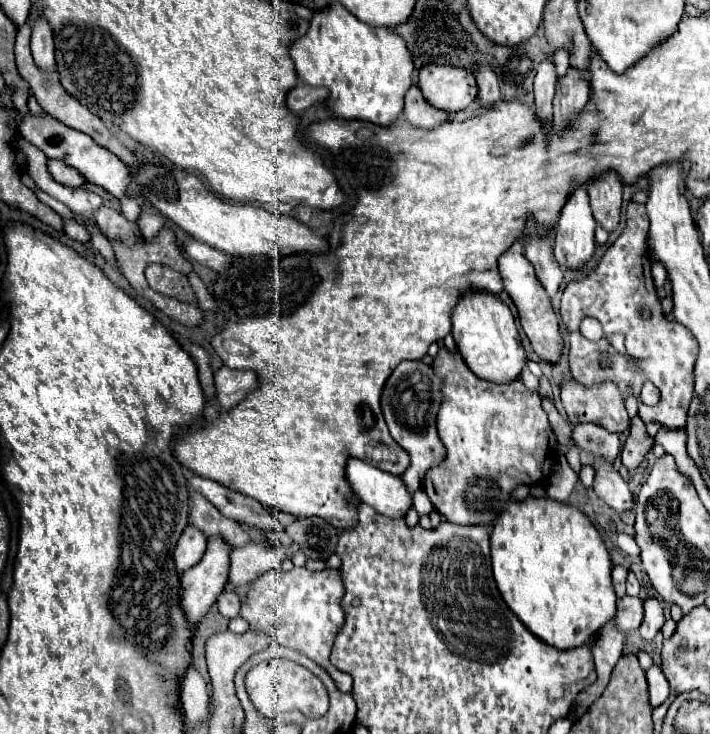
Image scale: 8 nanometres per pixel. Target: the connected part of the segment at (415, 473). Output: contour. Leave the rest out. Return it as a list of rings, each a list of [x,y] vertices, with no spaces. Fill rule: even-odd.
[[[412,360],[402,362],[392,372],[382,390],[382,412],[392,438],[408,452],[410,464],[402,476],[410,494],[414,494],[424,480],[424,474],[446,458],[446,448],[436,430],[436,416],[442,404],[442,378],[434,374],[432,366]]]

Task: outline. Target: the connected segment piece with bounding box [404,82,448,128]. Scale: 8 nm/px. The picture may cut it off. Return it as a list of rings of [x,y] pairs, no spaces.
[[[414,82],[410,90],[406,92],[406,108],[404,108],[404,118],[420,128],[438,128],[448,120],[448,112],[434,108],[428,104],[428,100],[422,96],[418,84]]]

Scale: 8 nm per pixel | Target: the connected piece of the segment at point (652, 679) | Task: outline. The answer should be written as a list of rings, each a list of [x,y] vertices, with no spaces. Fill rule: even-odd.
[[[652,666],[646,672],[646,680],[648,680],[648,702],[650,702],[650,708],[654,710],[660,704],[664,704],[668,698],[668,680],[664,678],[658,666]]]

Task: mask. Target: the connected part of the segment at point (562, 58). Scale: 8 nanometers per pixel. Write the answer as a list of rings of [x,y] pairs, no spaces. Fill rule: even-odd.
[[[561,49],[555,52],[553,55],[554,64],[556,68],[556,74],[558,80],[566,74],[568,68],[569,68],[569,54],[566,49]]]

